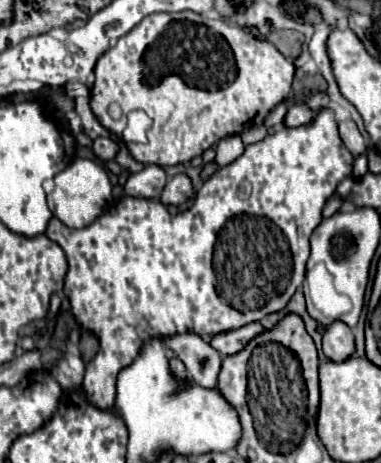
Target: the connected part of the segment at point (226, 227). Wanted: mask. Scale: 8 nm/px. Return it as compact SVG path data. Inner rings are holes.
M323 108L315 120L311 124L299 126L299 128L283 128L275 134L265 136L261 142L251 144L245 148L243 156L239 156L235 162L219 168L197 192L197 198L193 202L193 206L181 214L169 214L165 210L165 206L161 202L155 200L141 200L141 198L131 198L131 196L123 196L121 200L117 200L107 212L103 212L93 224L85 226L85 228L67 228L63 222L59 222L57 218L51 218L49 226L47 226L47 236L51 240L55 240L69 262L69 272L65 276L65 292L71 300L71 308L75 318L79 320L81 326L85 326L87 330L91 330L93 334L99 336L99 352L97 356L87 364L85 370L85 380L83 380L83 390L87 394L87 398L91 400L91 404L95 404L97 408L113 408L113 400L115 400L115 388L117 388L117 372L121 372L121 368L127 368L135 358L135 354L139 352L143 340L147 336L163 336L163 338L171 338L175 334L183 334L183 332L195 332L201 338L209 338L209 336L217 336L217 332L229 332L233 328L241 328L241 324L251 324L257 320L263 320L269 314L281 312L289 300L293 298L293 294L297 292L297 288L301 286L303 278L305 278L305 262L309 258L309 236L311 232L317 228L317 224L321 222L323 214L323 206L327 202L327 198L335 192L335 188L343 178L351 176L351 164L353 164L353 154L345 148L345 144L339 138L337 132L337 122L333 116L333 110ZM249 182L251 184L251 194L241 194L243 184Z

